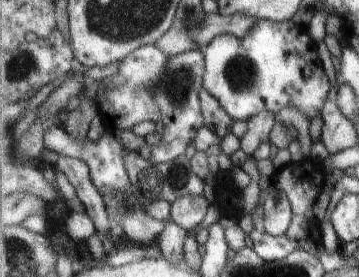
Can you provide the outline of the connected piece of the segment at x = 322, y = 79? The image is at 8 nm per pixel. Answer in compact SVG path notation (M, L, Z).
M260 19L245 37L226 33L217 36L202 49L207 56L205 88L222 101L224 108L236 120L248 122L266 111L277 116L288 107L299 108L311 120L324 116L324 108L334 86L320 56L320 41L312 41L306 26L298 24L296 20Z

